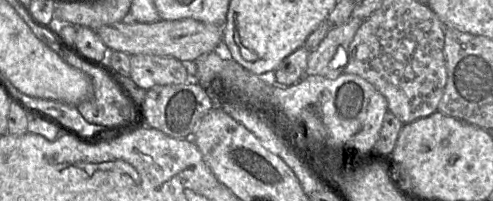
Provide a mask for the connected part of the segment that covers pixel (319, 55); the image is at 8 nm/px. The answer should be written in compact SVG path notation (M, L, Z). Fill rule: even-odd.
M350 17L341 26L332 27L319 46L310 51L305 76L337 78L344 72L349 46L364 20Z

